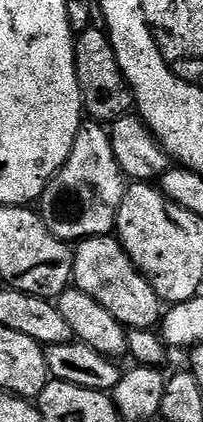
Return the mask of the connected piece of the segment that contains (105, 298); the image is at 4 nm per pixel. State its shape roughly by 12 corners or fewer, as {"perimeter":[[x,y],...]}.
{"perimeter":[[114,234],[78,240],[73,283],[124,328],[161,300]]}

